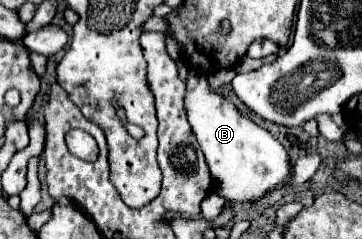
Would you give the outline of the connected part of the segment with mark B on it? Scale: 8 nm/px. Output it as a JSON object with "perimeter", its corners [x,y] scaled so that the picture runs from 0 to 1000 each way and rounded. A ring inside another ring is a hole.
{"perimeter":[[[522,289],[511,448],[583,724],[588,816],[616,824],[627,849],[699,849],[798,757],[804,682],[787,615],[743,548],[666,481],[644,431],[577,381],[572,314]]]}

